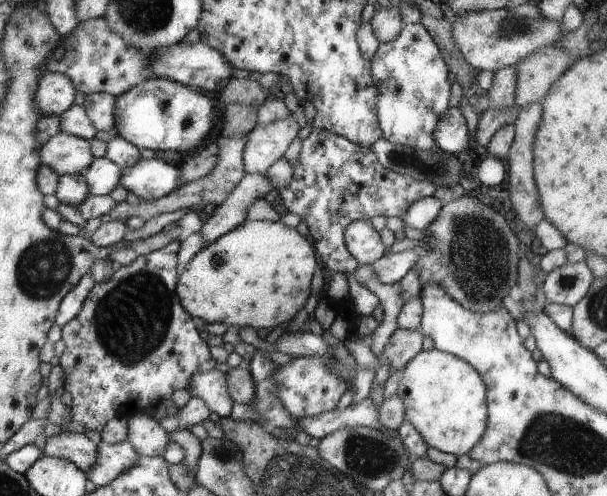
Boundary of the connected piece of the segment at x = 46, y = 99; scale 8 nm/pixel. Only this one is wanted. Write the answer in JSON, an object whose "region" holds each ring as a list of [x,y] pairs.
{"region":[[[46,72],[39,79],[39,89],[36,90],[33,101],[39,113],[48,115],[60,115],[70,106],[74,105],[77,89],[74,84],[58,72]]]}

